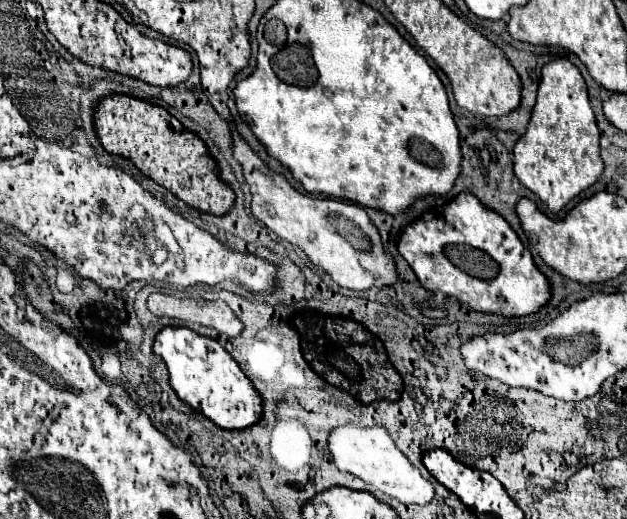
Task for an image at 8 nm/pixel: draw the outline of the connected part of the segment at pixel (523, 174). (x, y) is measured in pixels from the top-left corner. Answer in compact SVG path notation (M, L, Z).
M566 58L542 68L536 106L524 136L514 146L514 174L532 190L550 212L560 212L574 196L590 188L602 174L600 130L588 100L588 88L580 70Z

